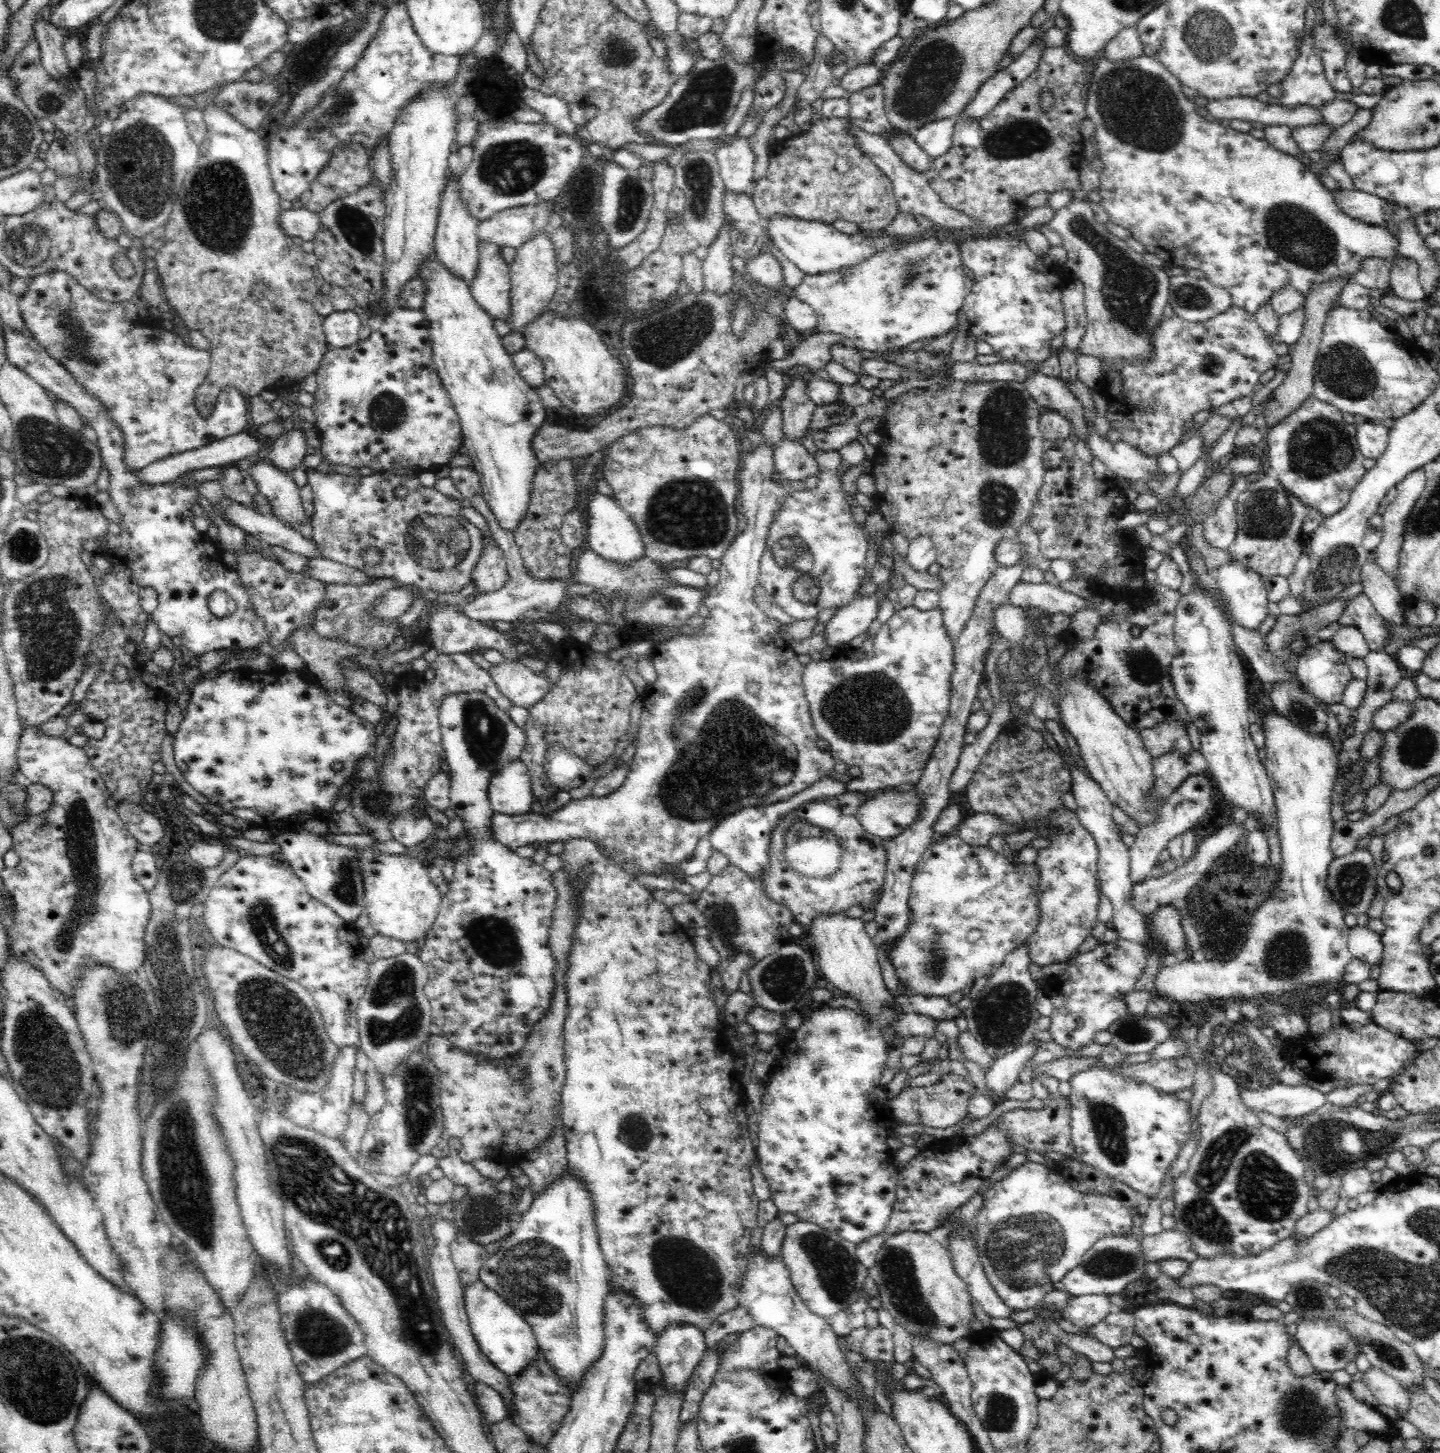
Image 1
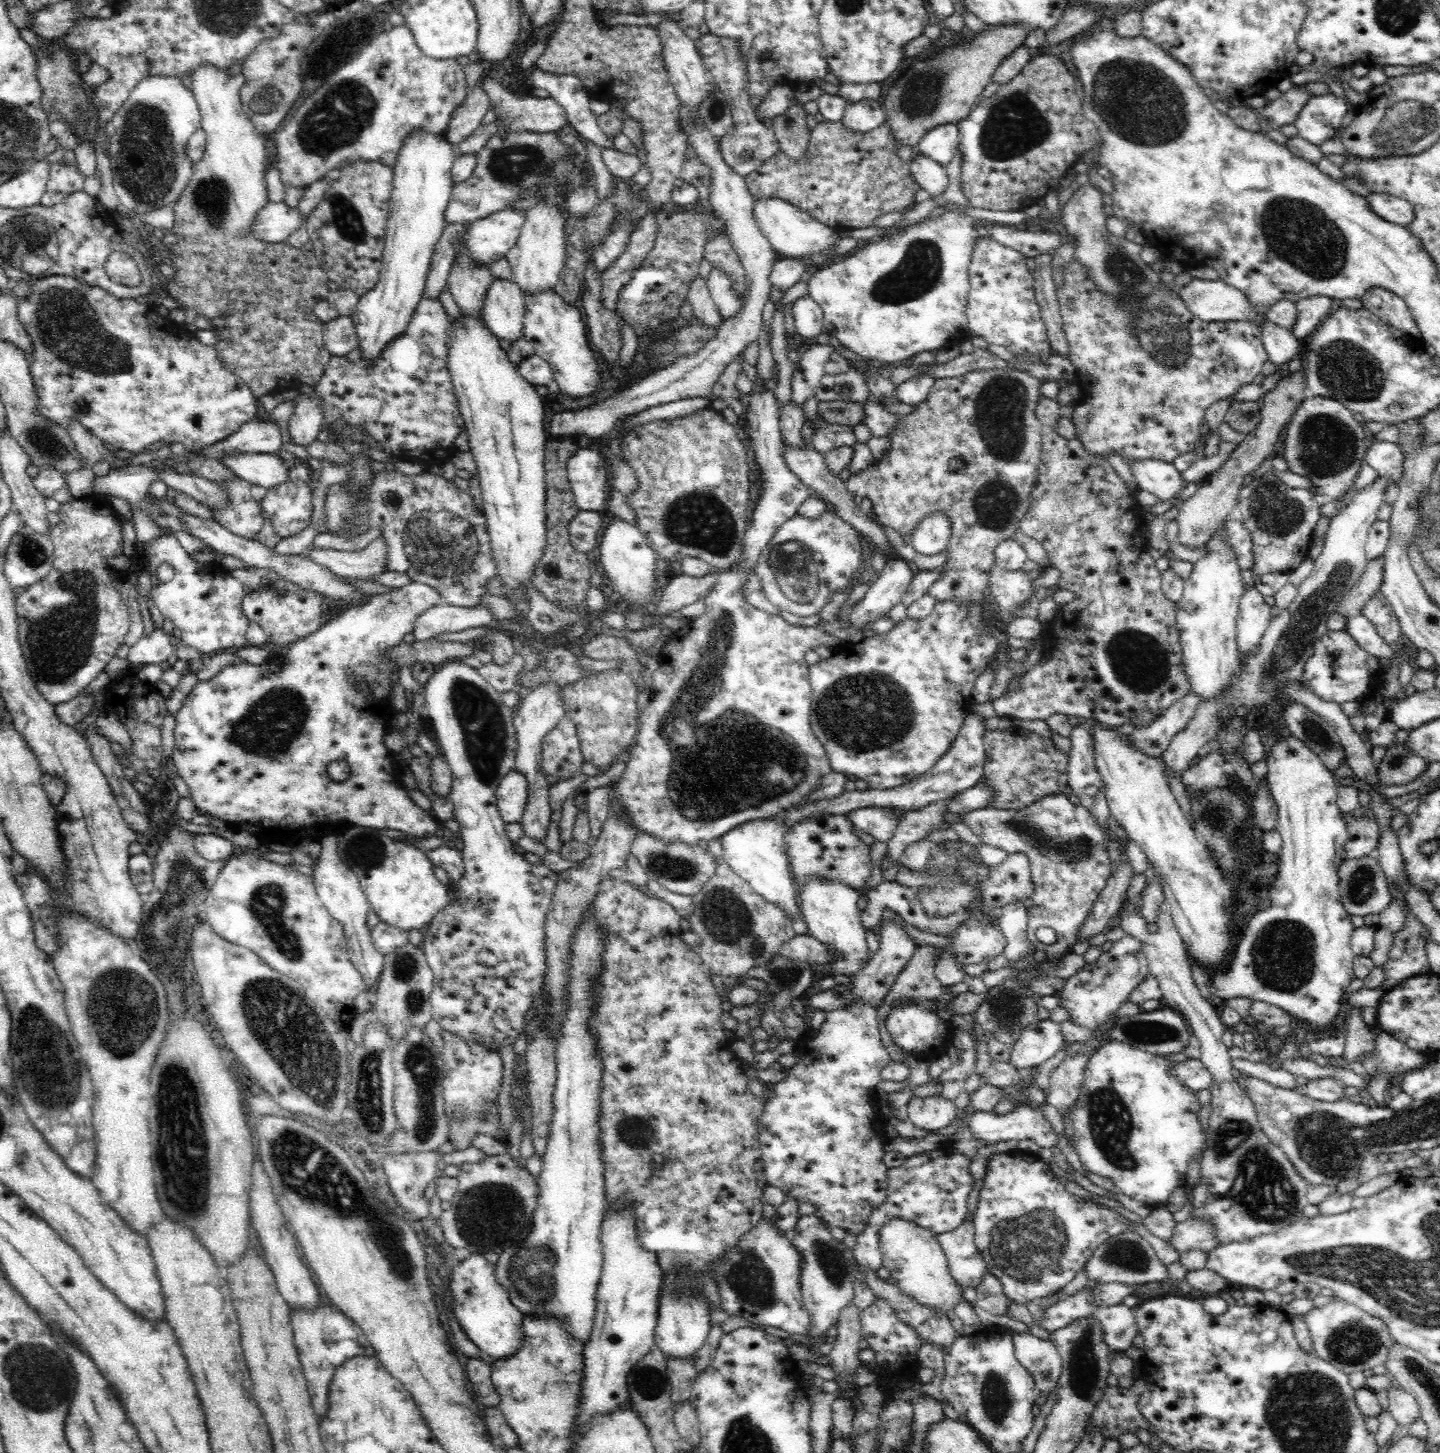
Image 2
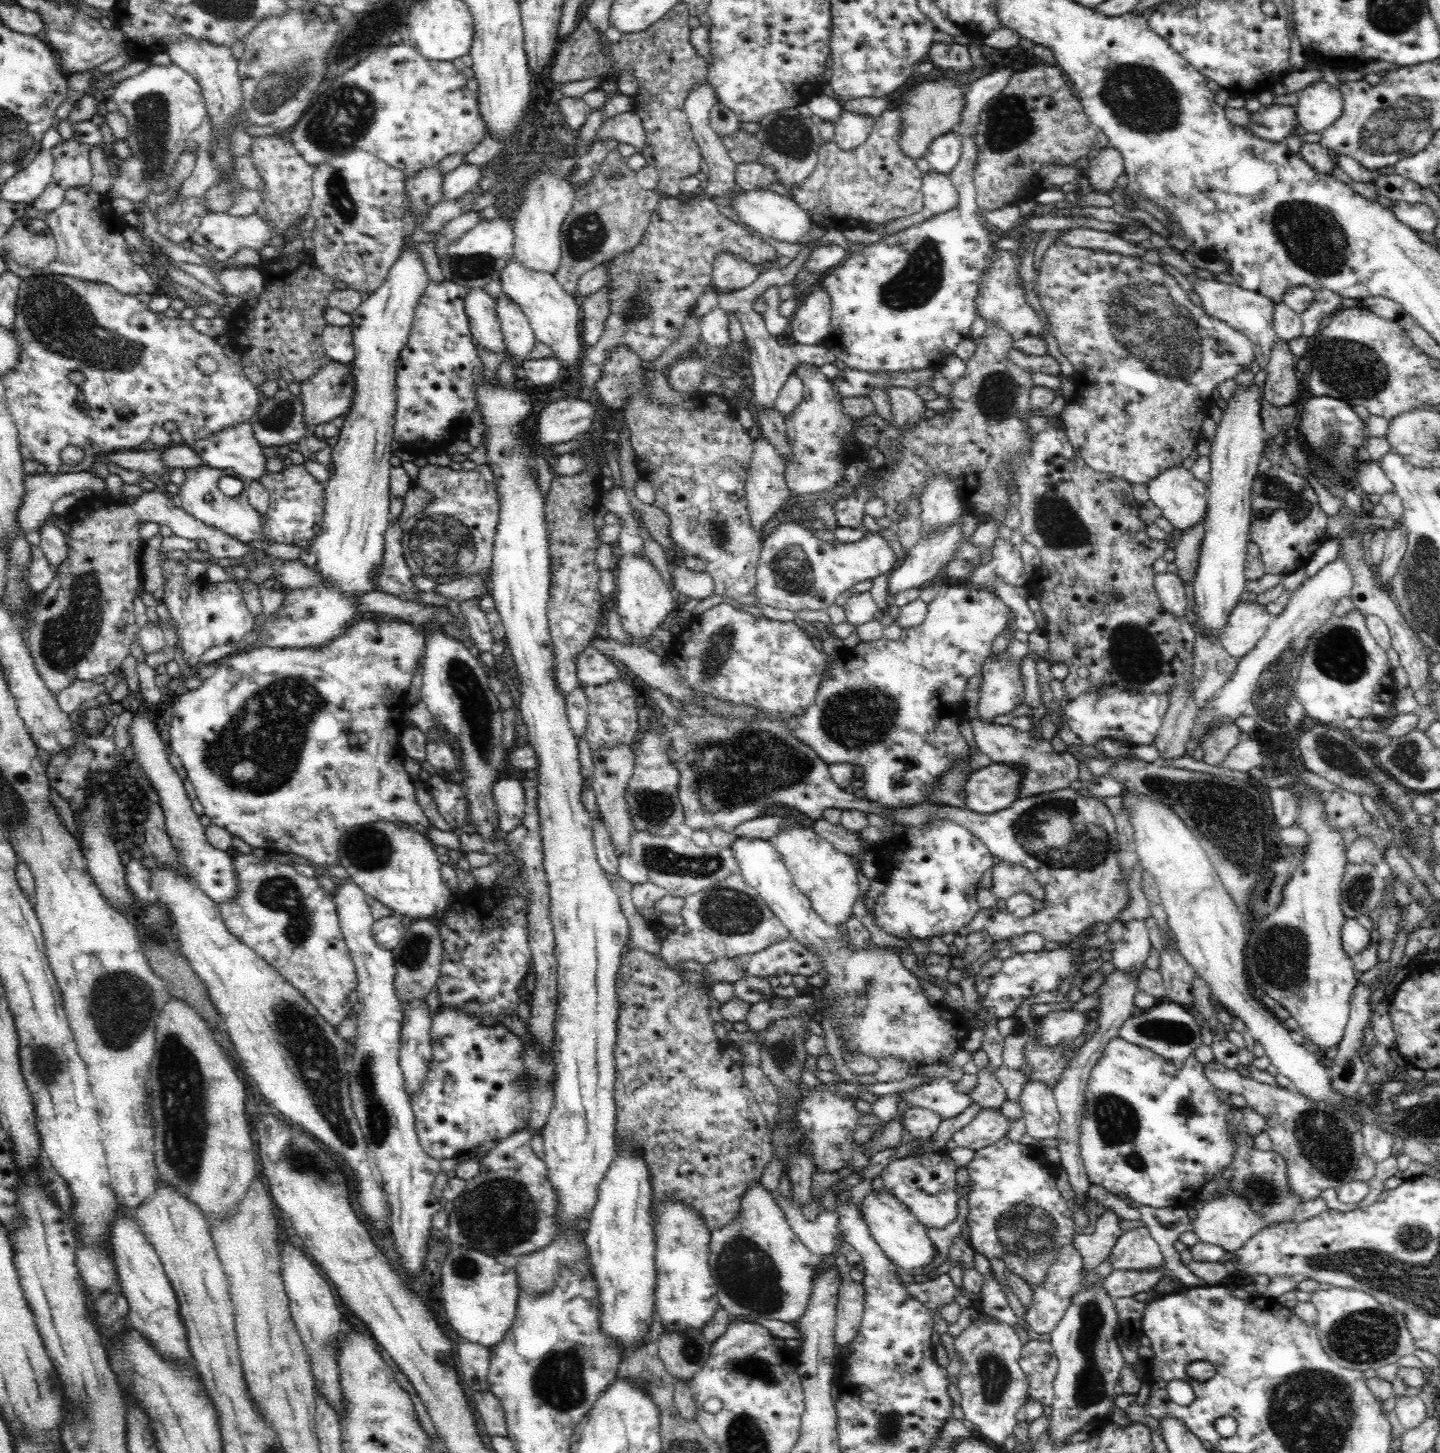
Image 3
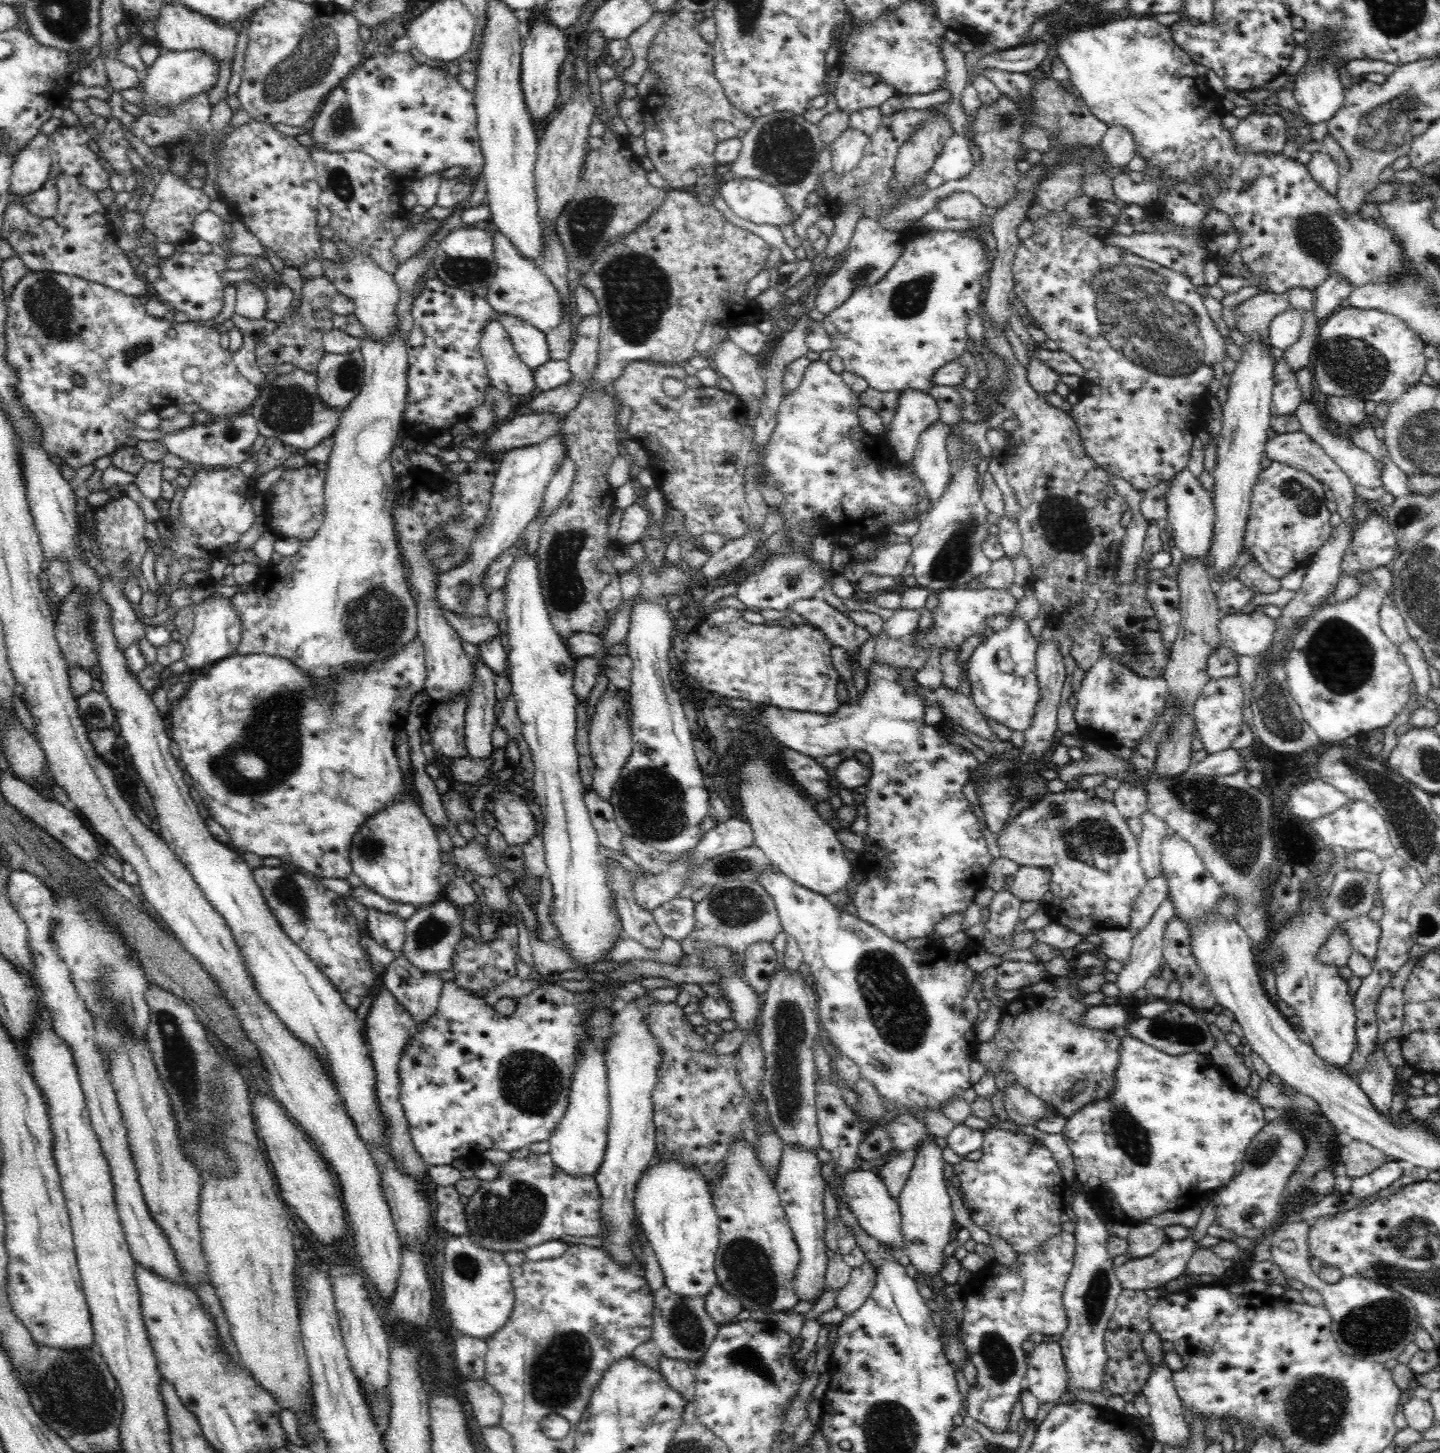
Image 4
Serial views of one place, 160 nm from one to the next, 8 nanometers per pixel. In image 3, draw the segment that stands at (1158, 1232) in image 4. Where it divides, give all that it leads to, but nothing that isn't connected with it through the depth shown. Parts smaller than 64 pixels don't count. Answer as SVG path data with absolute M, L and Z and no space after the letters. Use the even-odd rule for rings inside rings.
M1138 1227L1123 1231L1118 1237L1108 1258L1113 1272L1128 1270L1144 1272L1144 1270L1165 1270L1163 1277L1169 1273L1164 1266L1164 1257L1158 1243L1152 1239L1148 1227Z

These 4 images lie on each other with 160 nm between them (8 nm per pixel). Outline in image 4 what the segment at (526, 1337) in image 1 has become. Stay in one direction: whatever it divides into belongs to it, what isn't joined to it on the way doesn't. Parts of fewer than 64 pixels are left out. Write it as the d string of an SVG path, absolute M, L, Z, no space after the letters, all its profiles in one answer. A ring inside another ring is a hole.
M452 1235L445 1240L444 1268L442 1270L442 1288L444 1291L444 1308L460 1334L475 1339L485 1339L506 1324L513 1311L515 1292L511 1267L504 1261L503 1253L484 1249L478 1244L472 1243L466 1235Z

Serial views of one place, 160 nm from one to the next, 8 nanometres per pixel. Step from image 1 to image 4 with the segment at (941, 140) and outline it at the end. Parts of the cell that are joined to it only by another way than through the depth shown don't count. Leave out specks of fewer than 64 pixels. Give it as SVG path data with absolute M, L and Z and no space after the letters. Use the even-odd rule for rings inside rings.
M956 133L944 142L940 154L934 161L933 170L944 182L966 177L975 164L968 147L968 140Z

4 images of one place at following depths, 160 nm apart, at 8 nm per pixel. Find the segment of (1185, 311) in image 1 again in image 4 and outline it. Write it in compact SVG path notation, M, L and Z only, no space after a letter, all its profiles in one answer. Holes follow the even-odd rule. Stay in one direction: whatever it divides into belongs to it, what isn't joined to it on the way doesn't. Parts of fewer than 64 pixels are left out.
M1264 291L1263 293L1257 293L1256 295L1247 298L1238 305L1234 327L1238 329L1248 341L1268 342L1264 343L1264 347L1268 350L1272 348L1268 337L1269 324L1285 309L1292 308L1288 305L1288 294L1282 293L1277 295Z

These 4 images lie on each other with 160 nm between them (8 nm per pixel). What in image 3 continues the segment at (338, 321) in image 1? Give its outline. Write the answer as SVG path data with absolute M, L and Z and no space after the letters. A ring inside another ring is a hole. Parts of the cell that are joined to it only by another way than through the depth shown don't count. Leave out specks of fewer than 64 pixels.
M326 325L321 334L321 343L324 352L334 361L340 364L352 364L355 357L353 336L349 325Z

